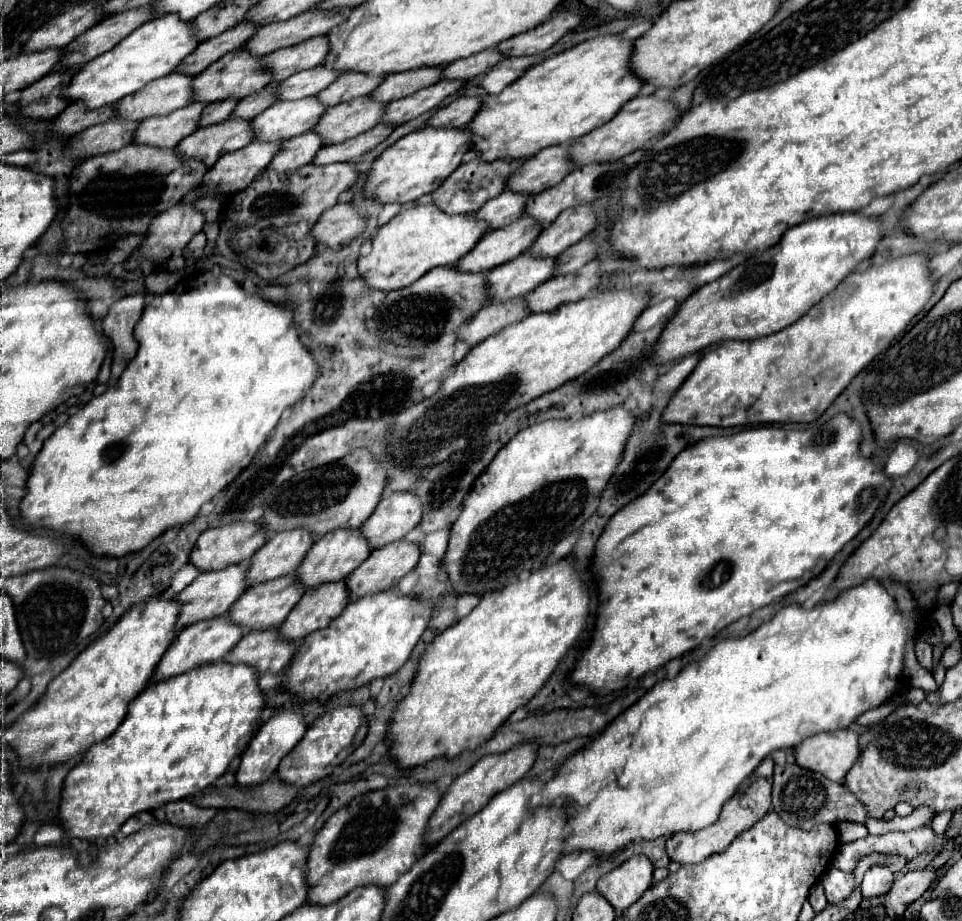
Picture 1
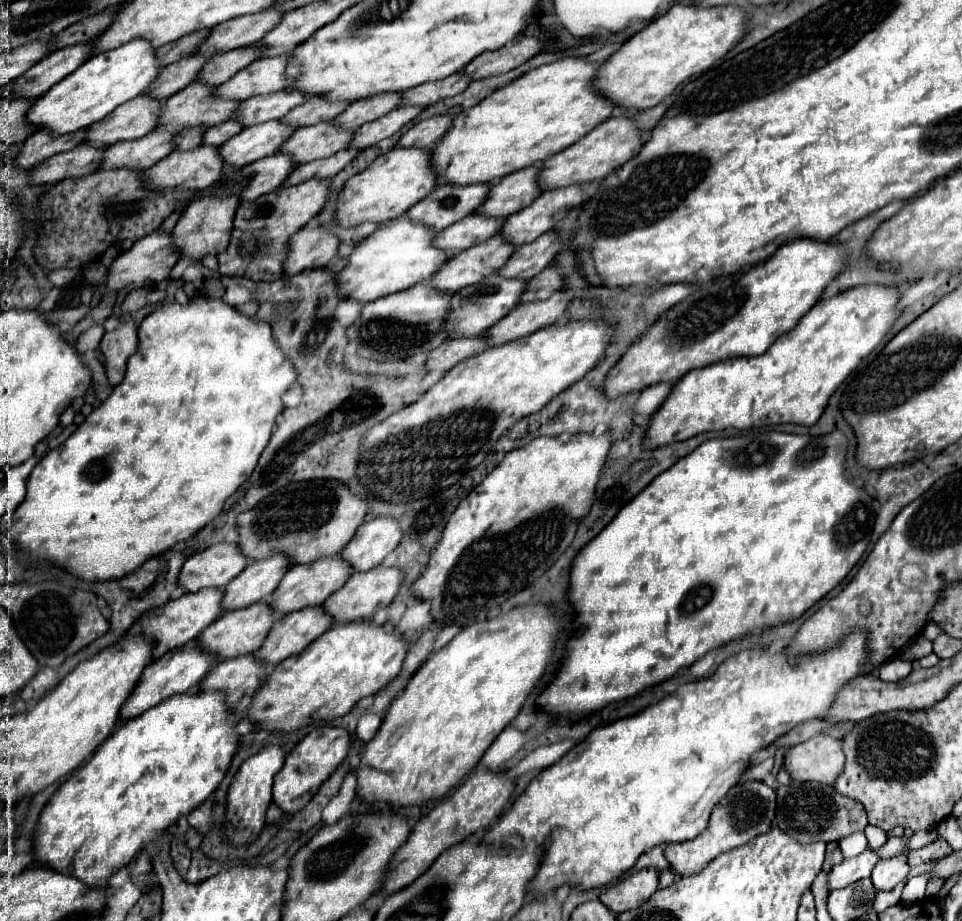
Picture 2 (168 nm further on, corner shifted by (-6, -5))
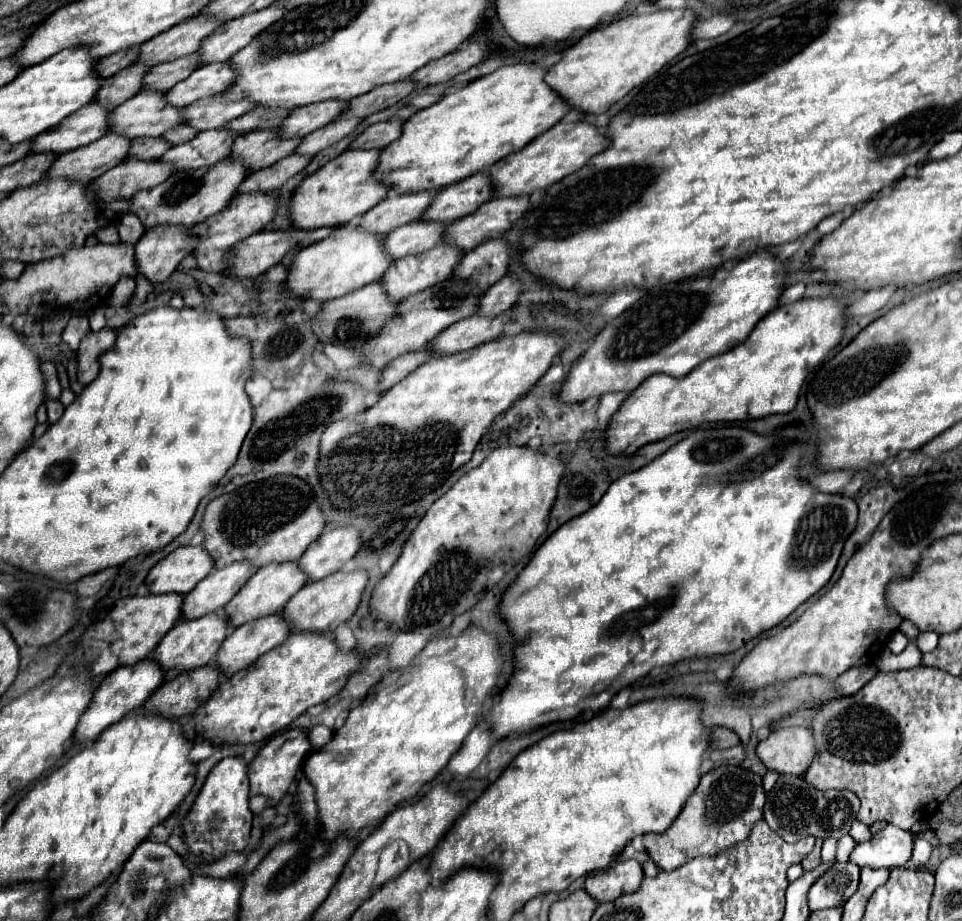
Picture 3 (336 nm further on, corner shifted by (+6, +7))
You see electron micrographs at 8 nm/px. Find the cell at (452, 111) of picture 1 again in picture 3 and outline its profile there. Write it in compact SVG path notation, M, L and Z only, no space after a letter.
M389 119L389 121L383 121L383 123L369 125L361 135L357 135L351 141L349 147L351 149L383 149L391 141L399 139L401 125L403 125L403 121L399 121L399 119Z

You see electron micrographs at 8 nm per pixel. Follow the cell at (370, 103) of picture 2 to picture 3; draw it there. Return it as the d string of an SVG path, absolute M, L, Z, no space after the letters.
M331 99L293 109L291 117L287 117L287 121L283 121L283 125L279 125L277 129L283 129L283 137L305 137L337 119L345 105L345 101Z

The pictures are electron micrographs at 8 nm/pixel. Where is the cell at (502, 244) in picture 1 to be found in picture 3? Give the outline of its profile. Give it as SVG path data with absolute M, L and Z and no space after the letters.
M437 245L435 249L429 249L421 255L413 255L413 257L403 257L403 259L397 259L391 269L387 269L387 273L381 277L383 281L383 289L387 289L387 295L393 299L393 301L403 301L405 297L409 295L415 295L423 289L429 289L433 287L435 283L441 283L445 279L451 277L453 273L453 267L459 263L459 259L463 257L463 251L457 249L457 247L451 247L451 245Z

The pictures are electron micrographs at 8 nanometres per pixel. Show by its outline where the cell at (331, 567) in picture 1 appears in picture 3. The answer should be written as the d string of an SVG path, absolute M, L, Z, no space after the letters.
M271 563L267 567L257 569L249 581L241 587L241 591L223 607L223 613L227 613L227 617L231 617L231 625L239 627L245 625L247 621L255 621L259 617L271 615L271 613L279 613L283 609L283 605L307 583L305 573L297 567L297 563Z

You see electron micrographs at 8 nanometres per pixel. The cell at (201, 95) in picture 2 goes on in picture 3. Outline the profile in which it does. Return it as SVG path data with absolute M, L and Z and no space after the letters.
M139 91L135 97L125 101L123 105L115 107L111 113L111 133L123 133L123 137L161 137L167 129L181 125L181 109L167 107L163 93L157 91Z

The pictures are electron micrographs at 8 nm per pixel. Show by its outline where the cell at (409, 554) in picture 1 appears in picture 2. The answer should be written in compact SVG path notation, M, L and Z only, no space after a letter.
M377 565L377 567L369 569L369 571L355 573L351 577L351 581L347 581L337 593L333 593L323 603L325 611L329 615L333 615L335 621L359 621L359 619L373 617L377 609L387 607L395 599L403 579L405 579L405 573L399 567L385 567L385 565Z

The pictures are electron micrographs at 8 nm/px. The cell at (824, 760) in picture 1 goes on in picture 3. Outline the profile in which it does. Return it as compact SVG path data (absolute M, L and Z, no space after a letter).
M779 727L769 733L767 739L759 741L757 745L757 757L763 761L763 765L775 773L791 773L801 775L809 767L809 763L815 757L815 741L807 727Z

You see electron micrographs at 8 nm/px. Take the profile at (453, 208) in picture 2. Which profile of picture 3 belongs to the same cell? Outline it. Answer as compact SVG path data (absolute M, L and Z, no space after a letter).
M421 191L421 193L409 193L409 195L391 193L361 217L359 227L367 229L367 233L387 235L399 225L417 221L423 215L423 211L429 207L433 197L435 197L435 191Z

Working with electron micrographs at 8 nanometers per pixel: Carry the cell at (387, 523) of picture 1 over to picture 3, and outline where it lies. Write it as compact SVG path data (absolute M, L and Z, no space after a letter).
M337 527L323 531L299 559L307 581L319 581L339 571L361 547L361 533L355 527Z

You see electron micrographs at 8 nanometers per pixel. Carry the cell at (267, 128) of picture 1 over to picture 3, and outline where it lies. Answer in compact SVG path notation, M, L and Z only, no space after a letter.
M211 129L197 133L187 143L171 147L161 161L171 161L177 171L187 171L187 169L201 169L201 167L211 167L223 159L229 157L233 139L237 133L225 131L225 129Z

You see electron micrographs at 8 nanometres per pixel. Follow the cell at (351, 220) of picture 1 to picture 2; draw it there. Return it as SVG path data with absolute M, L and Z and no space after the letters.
M309 225L291 237L289 249L285 273L295 275L303 269L325 267L339 251L339 237L321 225Z

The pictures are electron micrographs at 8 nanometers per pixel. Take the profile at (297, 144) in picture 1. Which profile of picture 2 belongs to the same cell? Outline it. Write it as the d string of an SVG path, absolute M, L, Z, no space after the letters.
M281 151L247 165L243 173L251 175L251 183L241 191L241 201L251 201L261 197L263 193L275 191L279 185L283 185L283 181L295 167L297 167L295 159L289 153Z

